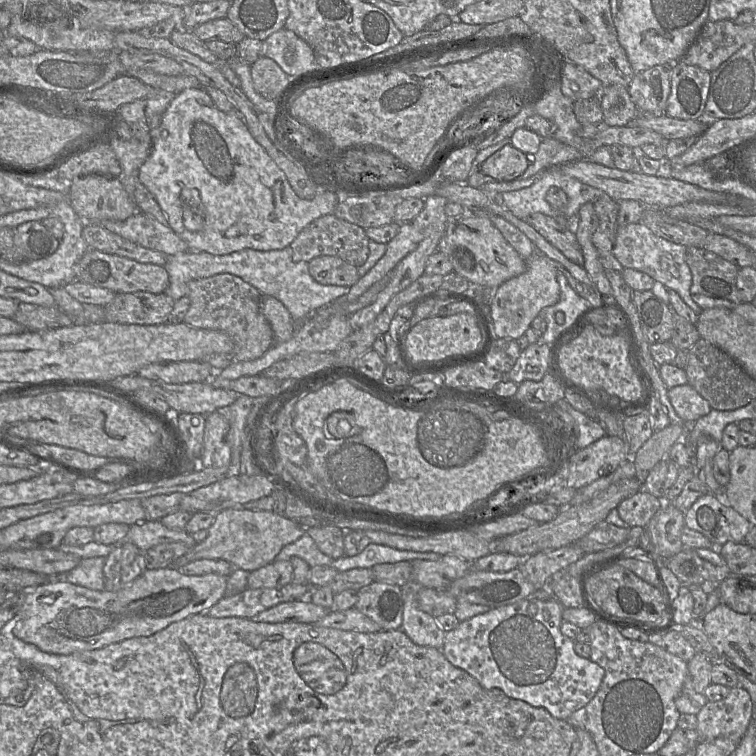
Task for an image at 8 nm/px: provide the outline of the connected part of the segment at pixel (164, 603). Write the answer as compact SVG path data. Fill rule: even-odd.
M177 567L144 570L128 586L119 591L91 590L75 585L62 578L50 581L21 594L12 623L13 634L20 640L38 647L41 651L69 655L75 652L100 649L113 643L135 637L149 637L170 624L189 616L205 613L225 596L228 577L218 574L189 576Z

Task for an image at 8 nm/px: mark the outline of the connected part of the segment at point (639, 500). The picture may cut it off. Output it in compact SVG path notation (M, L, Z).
M646 491L637 493L622 500L617 507L621 519L629 527L646 528L651 518L664 505L664 501Z

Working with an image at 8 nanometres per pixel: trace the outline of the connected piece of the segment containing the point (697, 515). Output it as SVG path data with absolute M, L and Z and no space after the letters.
M712 493L693 503L684 513L684 524L705 535L714 547L721 547L726 542L744 542L751 526L746 518Z

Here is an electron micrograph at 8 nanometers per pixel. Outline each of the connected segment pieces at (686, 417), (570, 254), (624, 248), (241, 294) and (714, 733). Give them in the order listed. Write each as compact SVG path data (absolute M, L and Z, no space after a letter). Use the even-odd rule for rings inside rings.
M688 383L668 389L668 397L685 424L696 422L712 410L708 401Z
M534 213L524 221L558 248L569 260L584 266L584 258L576 234L567 225L560 225L553 217L542 213Z
M640 221L639 223L628 224L626 226L618 226L613 255L624 268L632 268L646 273L655 281L661 282L668 289L672 289L677 292L682 300L697 315L699 315L702 309L692 299L690 294L692 274L685 260L686 250L687 247L684 245L670 242L655 235L645 224L642 223L642 221ZM663 253L670 254L672 259L678 264L679 277L674 277L661 267L660 260Z
M222 273L192 280L187 286L190 307L184 323L197 329L209 329L228 334L234 341L234 361L250 361L262 357L274 345L271 326L260 310L262 294L241 278Z
M736 686L725 698L708 701L696 717L699 742L719 737L740 742L754 718L754 704L749 693Z

